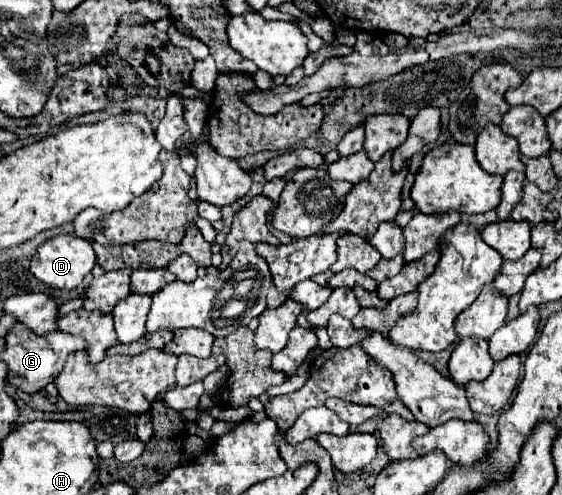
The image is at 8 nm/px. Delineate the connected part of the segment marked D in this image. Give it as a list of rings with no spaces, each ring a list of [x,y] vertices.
[[[59,234],[37,248],[37,256],[31,260],[31,274],[43,284],[59,290],[73,290],[81,284],[85,274],[95,266],[95,252],[91,242],[77,238],[73,234]]]

